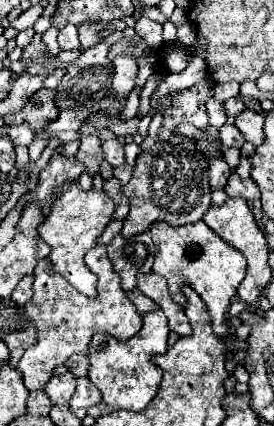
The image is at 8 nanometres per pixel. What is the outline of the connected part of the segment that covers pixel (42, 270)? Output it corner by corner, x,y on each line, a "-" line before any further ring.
96,245
86,255
86,265
92,273
98,275
98,297
90,299
74,289
64,289
62,277
54,273
52,263
42,259
34,269
34,295
24,305
28,317
36,323
38,343
32,345
16,365
22,375
24,385
34,389
44,389
44,385
52,379
52,371
56,365
62,365
74,353
86,353
92,335
96,333
112,333
118,339
130,339
142,327
142,315
136,311
132,301
120,287
120,277
112,269
112,263
106,255
106,245

